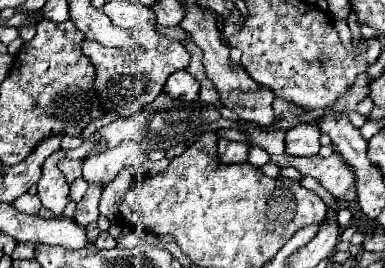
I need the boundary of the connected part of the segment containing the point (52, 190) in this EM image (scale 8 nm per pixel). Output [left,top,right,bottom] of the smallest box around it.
[36,149,68,215]

